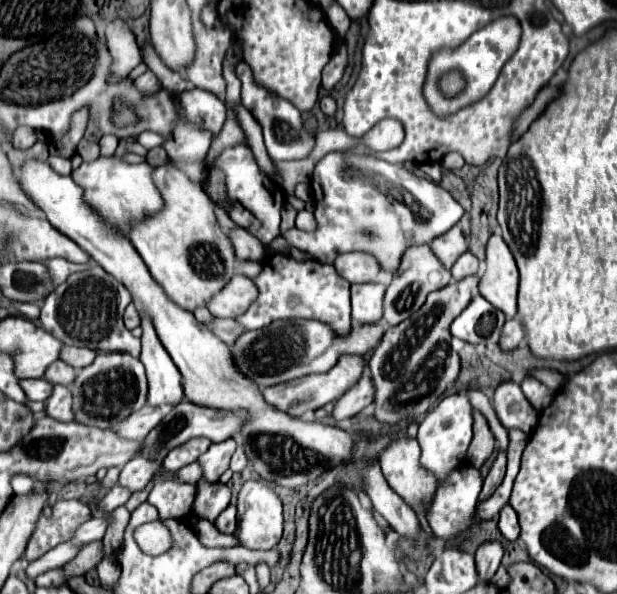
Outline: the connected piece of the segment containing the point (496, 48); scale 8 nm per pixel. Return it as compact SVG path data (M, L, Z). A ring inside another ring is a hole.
M503 16L493 20L491 24L487 24L485 28L477 30L475 34L471 34L461 46L457 48L441 48L437 52L433 52L431 60L429 60L429 68L427 68L427 78L425 78L425 86L423 86L423 96L429 104L429 108L433 110L433 114L439 116L449 116L455 114L457 110L475 104L477 100L481 100L495 84L503 64L513 56L513 52L519 46L519 36L521 36L521 26L519 20L513 16ZM451 68L459 68L465 78L467 78L467 88L453 100L447 100L441 96L441 92L437 90L437 80L443 72L451 70Z

